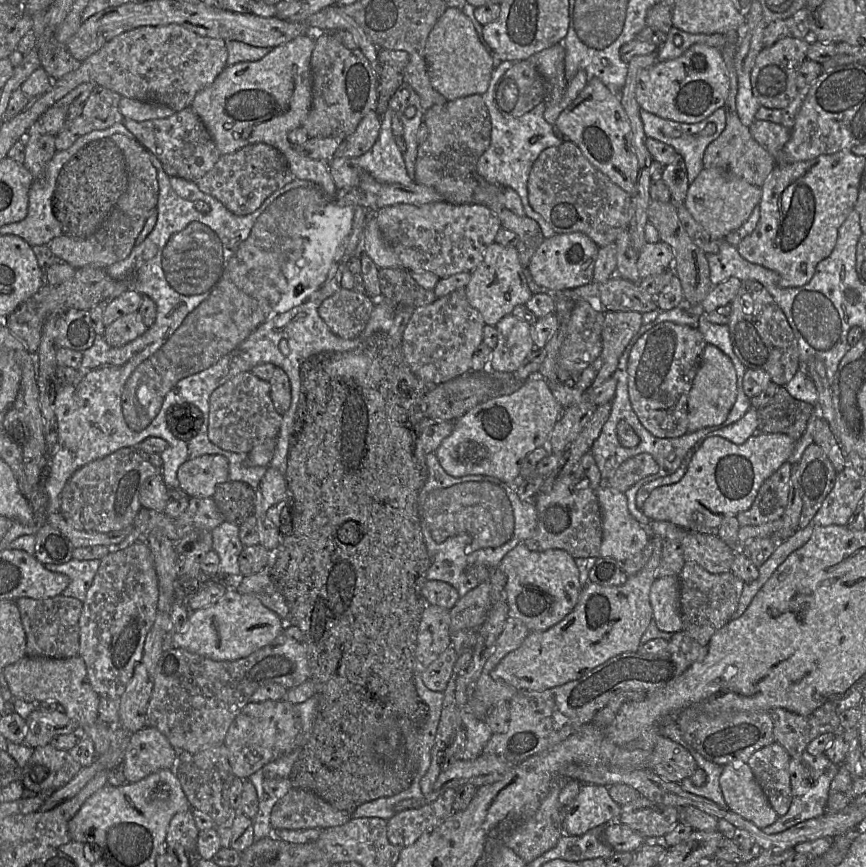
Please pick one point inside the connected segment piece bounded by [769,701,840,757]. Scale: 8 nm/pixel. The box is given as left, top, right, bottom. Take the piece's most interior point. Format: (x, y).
(793, 732)

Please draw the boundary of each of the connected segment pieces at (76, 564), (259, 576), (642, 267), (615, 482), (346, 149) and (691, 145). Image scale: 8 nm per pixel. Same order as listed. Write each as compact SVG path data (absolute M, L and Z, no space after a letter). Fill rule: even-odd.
M72 557L71 560L66 563L46 563L43 565L52 572L62 573L70 578L68 587L61 594L77 598L83 602L88 589L93 583L100 563L100 559L77 560Z
M269 566L261 571L239 578L236 590L241 594L256 597L263 605L274 611L283 621L289 621L289 609L285 598L272 581Z
M658 241L645 243L637 254L637 270L640 278L673 266L673 251L668 244Z
M641 453L624 461L612 477L602 479L602 485L625 493L642 478L655 474L658 468L650 454Z
M375 110L367 113L355 131L343 139L334 158L357 158L369 151L376 142L381 126L381 115Z
M723 107L718 108L710 116L700 122L692 124L663 119L642 109L639 111L639 116L643 125L644 134L647 138L652 138L671 146L677 154L682 156L689 183L694 181L703 168L702 158L706 147L723 132L726 126L726 115ZM708 123L715 125L715 132L711 135L700 135L700 132Z

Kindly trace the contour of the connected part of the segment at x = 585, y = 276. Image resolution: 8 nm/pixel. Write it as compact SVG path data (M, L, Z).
M580 232L554 234L544 238L527 266L534 282L550 292L570 290L592 282L599 247Z

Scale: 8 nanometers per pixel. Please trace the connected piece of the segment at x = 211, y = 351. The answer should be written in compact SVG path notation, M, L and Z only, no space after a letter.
M149 152L149 155L152 165L156 169L158 181L158 217L156 224L146 239L139 245L134 246L127 258L107 267L106 271L113 279L130 279L132 281L133 290L142 296L148 296L154 300L157 308L156 320L141 336L118 348L111 347L105 341L103 335L96 334L93 345L89 349L83 351L82 362L78 368L76 379L68 385L58 384L54 401L54 411L57 419L57 443L44 477L44 488L48 495L48 515L60 512L62 490L68 479L76 470L94 460L110 455L118 449L124 447L138 448L138 445L149 437L160 437L168 443L168 447L160 453L163 461L162 476L169 490L179 488L180 484L177 478L177 472L179 467L189 458L188 443L176 438L172 434L167 422L168 411L174 404L189 403L197 406L197 408L203 413L203 416L209 417L209 401L212 392L234 376L243 372L251 372L253 367L263 363L272 363L276 367L282 368L287 374L291 385L291 403L288 410L282 415L282 424L270 466L277 464L281 465L283 461L286 461L287 463L290 431L293 425L294 414L300 392L301 363L307 357L314 354L335 351L341 352L355 349L362 340L373 333L388 333L397 313L398 305L381 295L378 300L375 300L374 308L368 323L360 335L353 339L342 339L333 334L323 319L319 316L318 308L323 300L319 300L319 298L310 298L311 294L317 291L327 280L332 265L338 262L341 255L343 255L347 237L351 232L354 208L351 205L338 203L338 200L340 200L339 194L336 194L334 197L327 196L312 181L295 178L293 181L271 194L253 213L244 216L236 215L229 211L219 200L209 194L205 194L204 202L209 204L210 211L208 213L201 213L195 208L192 201L180 197L174 191L170 184L170 177L163 170L162 163L153 153Z

